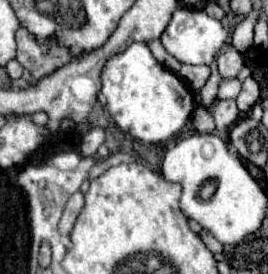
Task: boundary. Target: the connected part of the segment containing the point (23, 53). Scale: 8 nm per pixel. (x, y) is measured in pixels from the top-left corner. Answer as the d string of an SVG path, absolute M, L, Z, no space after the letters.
M19 27L17 31L17 61L29 69L29 73L37 79L43 79L51 73L55 73L59 67L67 65L71 61L69 49L59 45L57 41L47 39L43 45L37 45L37 41Z

